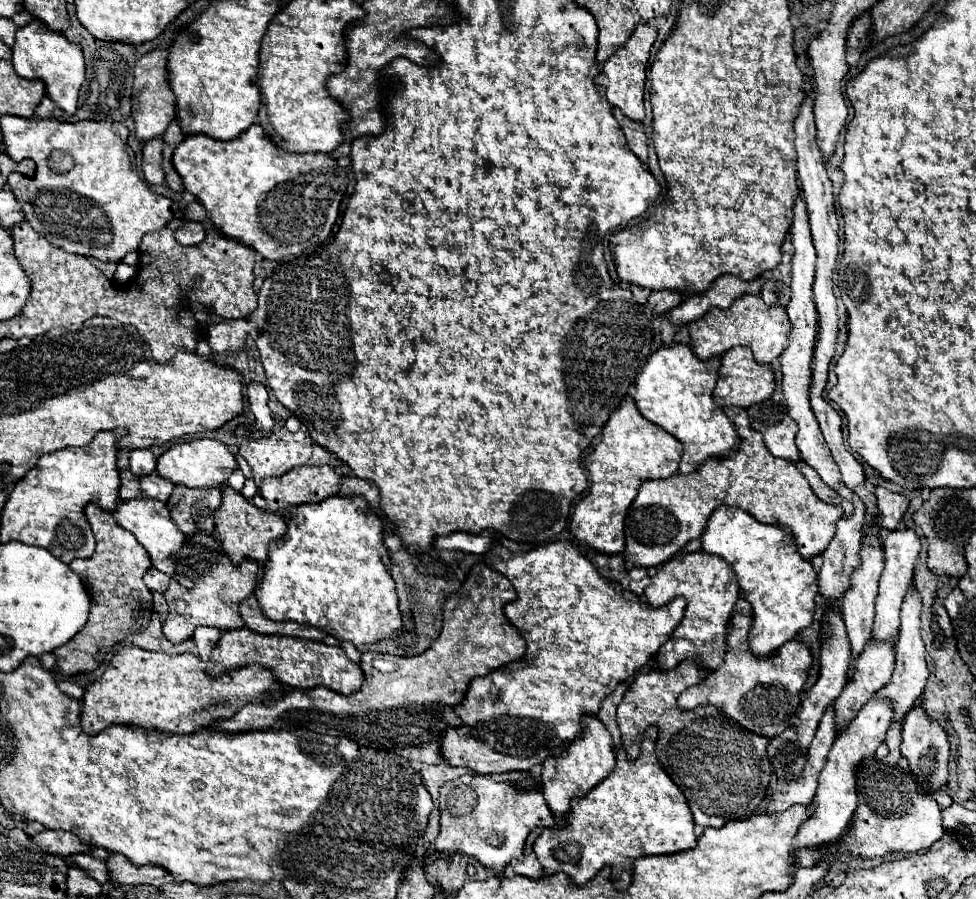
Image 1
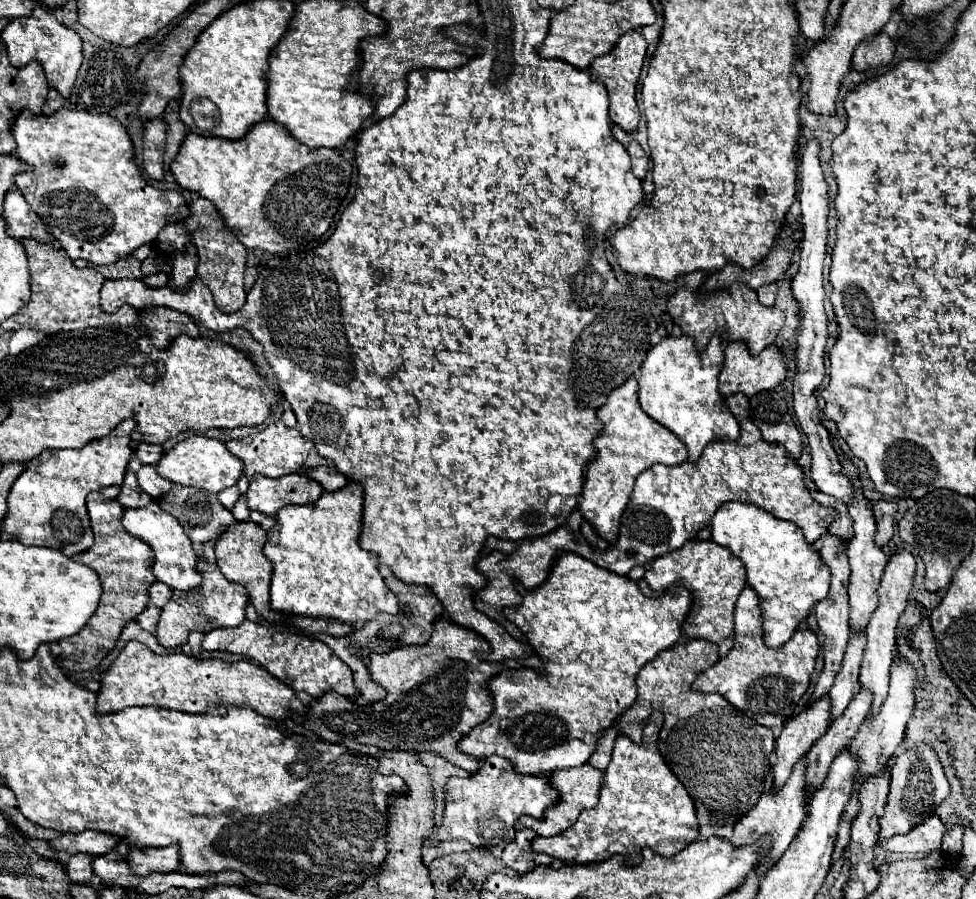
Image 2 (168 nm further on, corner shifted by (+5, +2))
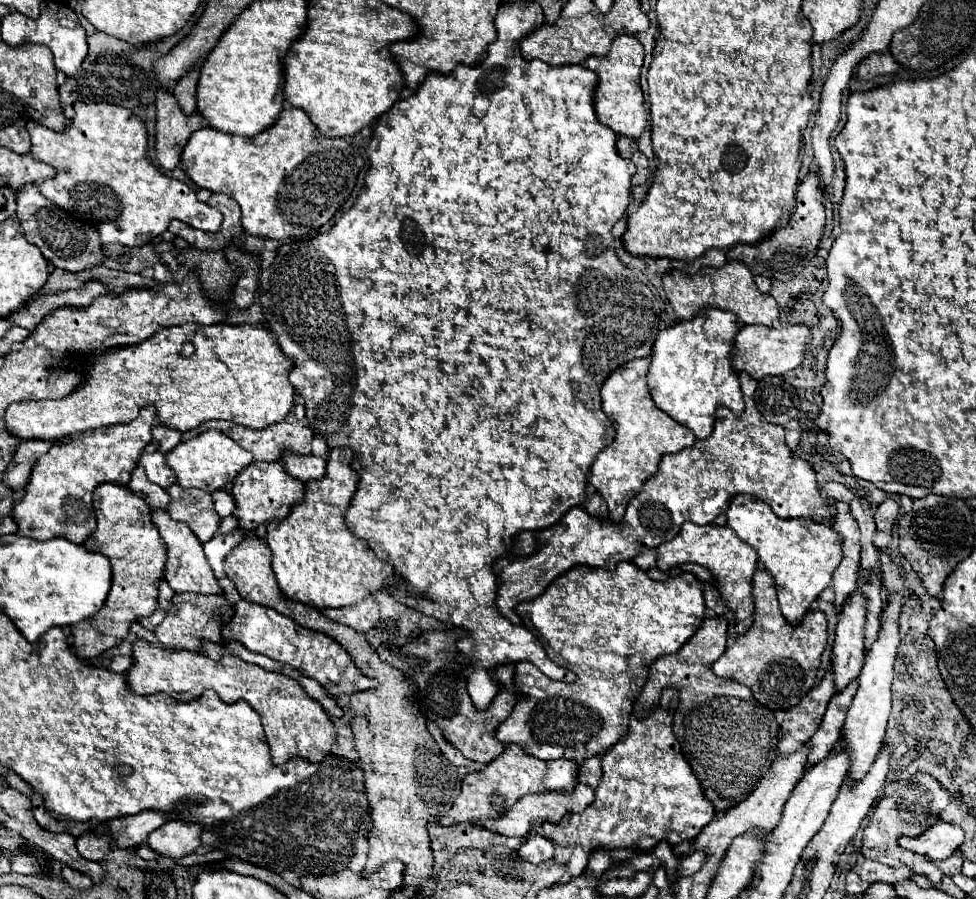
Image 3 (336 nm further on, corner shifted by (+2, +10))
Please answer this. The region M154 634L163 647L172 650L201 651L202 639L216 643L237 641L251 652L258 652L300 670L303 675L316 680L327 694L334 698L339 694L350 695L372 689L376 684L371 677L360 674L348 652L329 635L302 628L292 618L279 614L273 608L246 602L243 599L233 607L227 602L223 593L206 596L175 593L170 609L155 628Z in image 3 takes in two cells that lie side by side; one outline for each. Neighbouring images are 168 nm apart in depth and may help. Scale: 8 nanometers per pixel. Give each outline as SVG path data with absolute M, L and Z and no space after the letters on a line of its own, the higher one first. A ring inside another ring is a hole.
M178 594L173 595L170 603L170 609L162 622L155 628L154 634L163 647L172 648L172 650L194 650L201 651L200 641L222 643L222 629L232 620L234 607L227 602L225 594L194 595Z
M239 600L234 605L232 620L224 626L221 636L223 642L237 641L251 652L258 652L300 670L303 675L316 680L334 698L339 694L350 695L372 689L376 684L371 677L360 674L348 652L329 635L302 628L292 618L279 614L273 608Z

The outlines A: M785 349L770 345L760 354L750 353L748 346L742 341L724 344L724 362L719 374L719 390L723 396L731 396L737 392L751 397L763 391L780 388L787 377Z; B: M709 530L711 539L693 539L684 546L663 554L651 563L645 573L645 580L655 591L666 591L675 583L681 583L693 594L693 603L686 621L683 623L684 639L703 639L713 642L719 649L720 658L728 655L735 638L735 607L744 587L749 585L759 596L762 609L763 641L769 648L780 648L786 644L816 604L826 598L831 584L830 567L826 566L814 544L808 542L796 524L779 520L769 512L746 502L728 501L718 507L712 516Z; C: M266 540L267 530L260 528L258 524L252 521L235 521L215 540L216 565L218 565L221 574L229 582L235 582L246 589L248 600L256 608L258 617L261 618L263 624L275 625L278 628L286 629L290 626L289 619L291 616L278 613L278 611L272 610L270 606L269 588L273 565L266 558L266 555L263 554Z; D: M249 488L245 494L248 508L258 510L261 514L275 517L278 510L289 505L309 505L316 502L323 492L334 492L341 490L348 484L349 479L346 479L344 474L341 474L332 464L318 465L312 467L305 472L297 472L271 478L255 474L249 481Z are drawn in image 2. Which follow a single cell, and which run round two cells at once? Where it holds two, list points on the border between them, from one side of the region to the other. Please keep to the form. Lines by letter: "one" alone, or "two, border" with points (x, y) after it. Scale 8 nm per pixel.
A: one
B: two, border (710, 539), (728, 549), (742, 562), (747, 584)
C: one
D: two, border (304, 472), (315, 481), (325, 491)

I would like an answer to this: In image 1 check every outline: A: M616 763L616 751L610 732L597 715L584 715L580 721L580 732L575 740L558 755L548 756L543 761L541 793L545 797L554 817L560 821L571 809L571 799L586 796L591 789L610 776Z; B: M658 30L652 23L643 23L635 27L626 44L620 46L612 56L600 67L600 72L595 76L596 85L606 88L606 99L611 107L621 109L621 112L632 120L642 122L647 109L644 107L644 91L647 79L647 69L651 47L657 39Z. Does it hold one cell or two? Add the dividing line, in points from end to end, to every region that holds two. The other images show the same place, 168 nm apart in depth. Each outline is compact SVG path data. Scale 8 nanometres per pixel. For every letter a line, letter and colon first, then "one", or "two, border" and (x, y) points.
A: one
B: one

